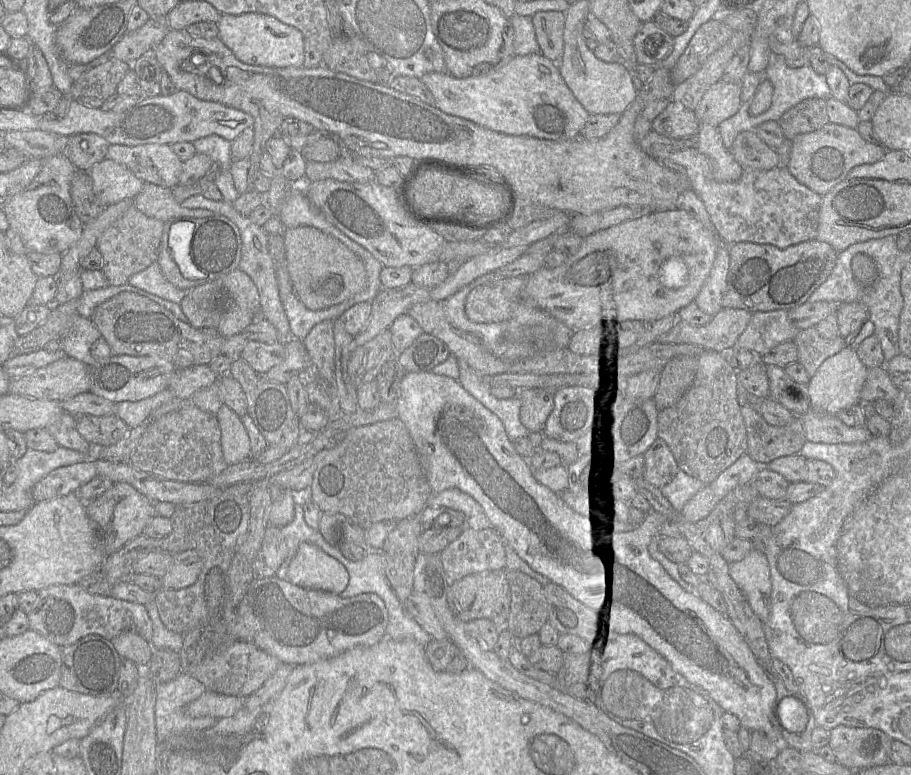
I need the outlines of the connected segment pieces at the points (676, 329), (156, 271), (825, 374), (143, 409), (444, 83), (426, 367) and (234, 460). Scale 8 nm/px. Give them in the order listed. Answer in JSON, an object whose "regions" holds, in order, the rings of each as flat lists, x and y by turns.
{"regions":[[[723,308,703,326,678,320,667,333,659,337,657,342,693,344,705,351,728,353,736,347,736,342,746,329,751,315,752,313,742,309]],[[157,261,141,272,133,274,128,283,163,299,181,303,190,290,179,289,171,284,162,274]],[[846,346,827,358,807,384,811,410,837,415,841,410,860,402,860,393,865,384,868,368,859,359,856,350]],[[165,389,140,401,117,403,116,414,132,429,141,425,153,411,176,398,170,389]],[[539,52,515,55,501,67,476,76,456,78,447,71,430,72,424,74,420,80,433,94,435,107,444,113,470,120,506,135,573,140,580,136,580,131,590,114,575,98,559,70,557,64]],[[423,332,396,358,407,372,429,372,451,355,449,347,435,336]],[[222,405,217,414,222,433,224,459,234,465,251,458,251,442,242,417,229,406]]]}

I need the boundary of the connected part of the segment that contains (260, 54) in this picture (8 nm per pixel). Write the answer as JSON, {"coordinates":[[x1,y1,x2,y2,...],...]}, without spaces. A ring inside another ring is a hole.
{"coordinates":[[260,13,223,14,218,22,219,38,241,61,273,68,303,67,305,37,297,28]]}

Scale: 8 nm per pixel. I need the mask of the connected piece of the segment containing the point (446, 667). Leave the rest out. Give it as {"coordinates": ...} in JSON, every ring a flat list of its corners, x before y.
{"coordinates":[[432,640,425,645,425,655,435,671,451,674,470,668,461,649,451,640]]}

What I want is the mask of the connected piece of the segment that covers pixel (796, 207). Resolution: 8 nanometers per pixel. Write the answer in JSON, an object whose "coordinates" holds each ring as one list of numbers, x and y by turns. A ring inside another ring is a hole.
{"coordinates":[[696,147,675,151,661,163,688,177,691,189,705,205,715,233,726,244,753,242,783,249,817,237,822,196,800,183,787,167,744,169,738,181,720,182,713,176,710,159]]}

